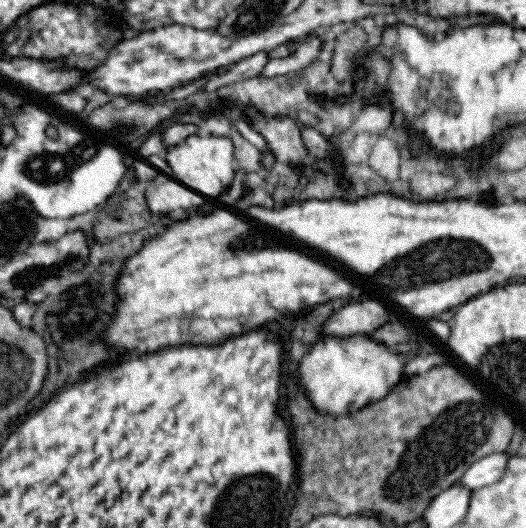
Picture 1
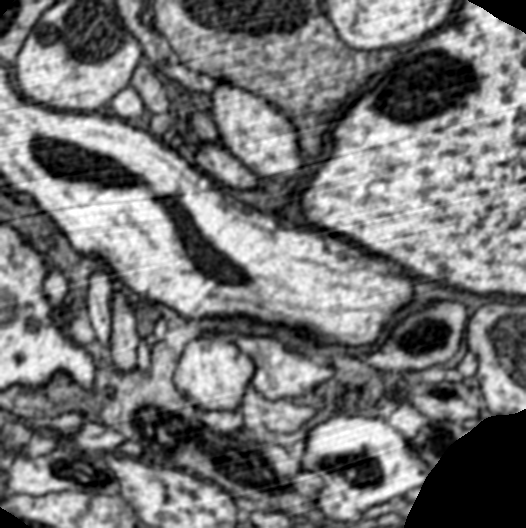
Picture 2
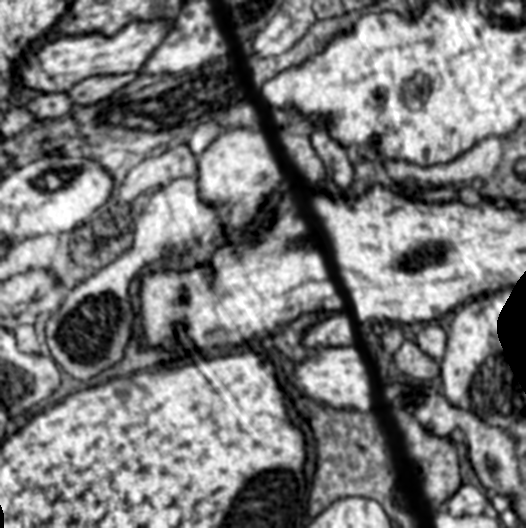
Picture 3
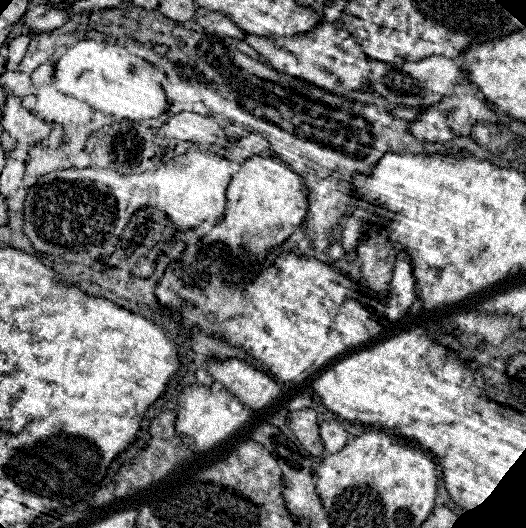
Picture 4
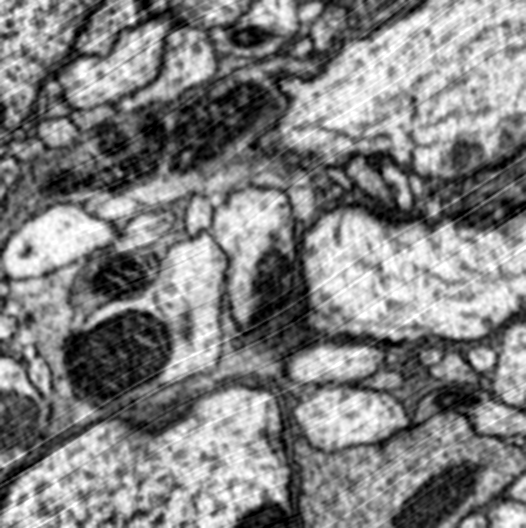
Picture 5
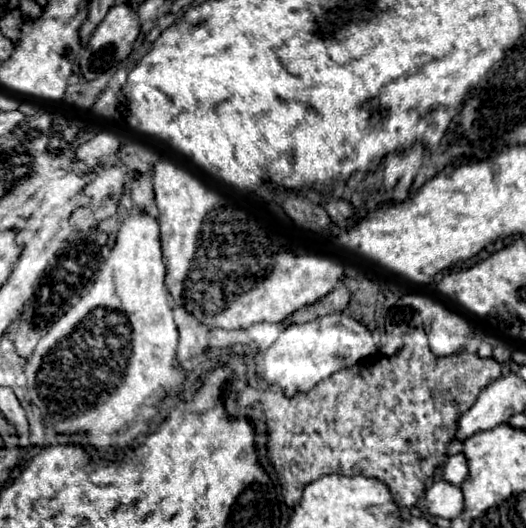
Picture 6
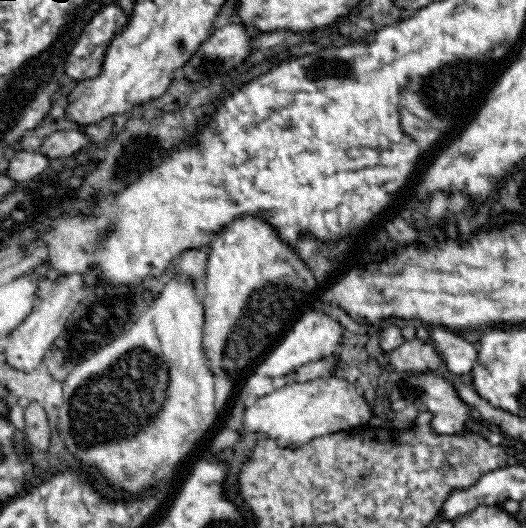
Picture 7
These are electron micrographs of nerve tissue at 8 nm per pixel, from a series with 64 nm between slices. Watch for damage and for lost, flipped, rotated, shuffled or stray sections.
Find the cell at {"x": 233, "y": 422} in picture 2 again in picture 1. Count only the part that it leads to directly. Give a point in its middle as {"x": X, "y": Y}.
{"x": 176, "y": 135}

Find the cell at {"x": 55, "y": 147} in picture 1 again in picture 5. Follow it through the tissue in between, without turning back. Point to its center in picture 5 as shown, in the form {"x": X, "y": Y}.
{"x": 64, "y": 233}

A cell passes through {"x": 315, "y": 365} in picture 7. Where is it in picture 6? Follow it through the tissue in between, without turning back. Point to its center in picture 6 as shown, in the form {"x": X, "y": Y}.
{"x": 337, "y": 300}

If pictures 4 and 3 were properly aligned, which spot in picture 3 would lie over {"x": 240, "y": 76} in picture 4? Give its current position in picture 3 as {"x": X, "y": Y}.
{"x": 148, "y": 109}

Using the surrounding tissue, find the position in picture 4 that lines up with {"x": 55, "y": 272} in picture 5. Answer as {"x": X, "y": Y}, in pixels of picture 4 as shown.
{"x": 80, "y": 109}

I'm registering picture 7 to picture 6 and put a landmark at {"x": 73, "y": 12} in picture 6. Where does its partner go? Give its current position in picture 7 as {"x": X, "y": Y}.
{"x": 194, "y": 8}

